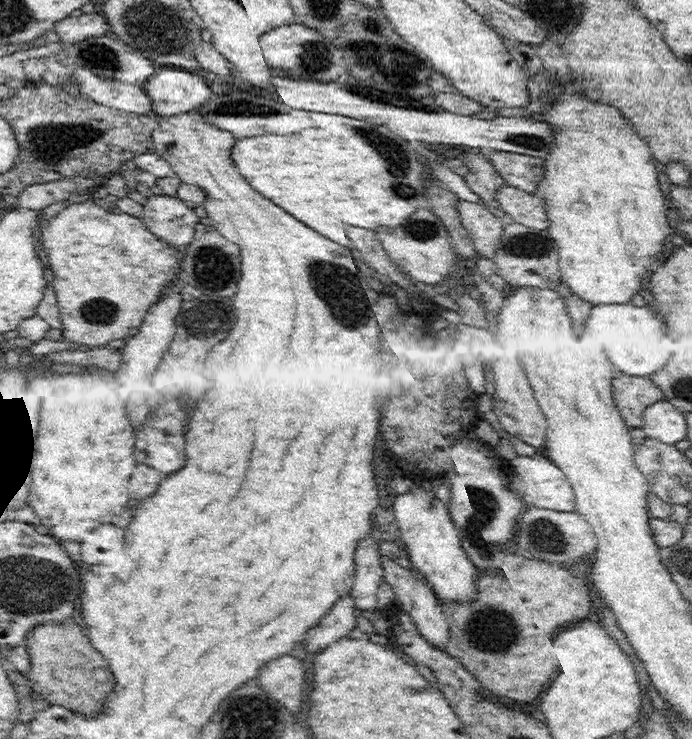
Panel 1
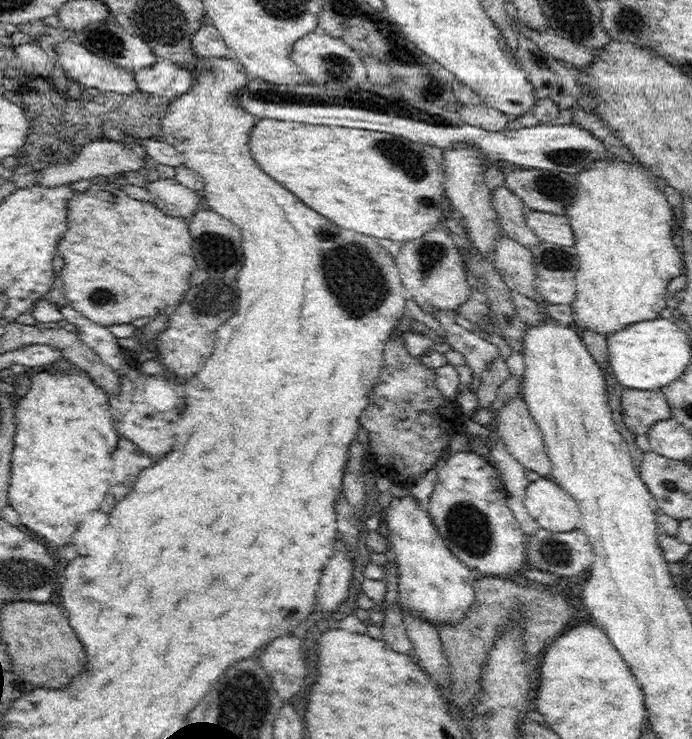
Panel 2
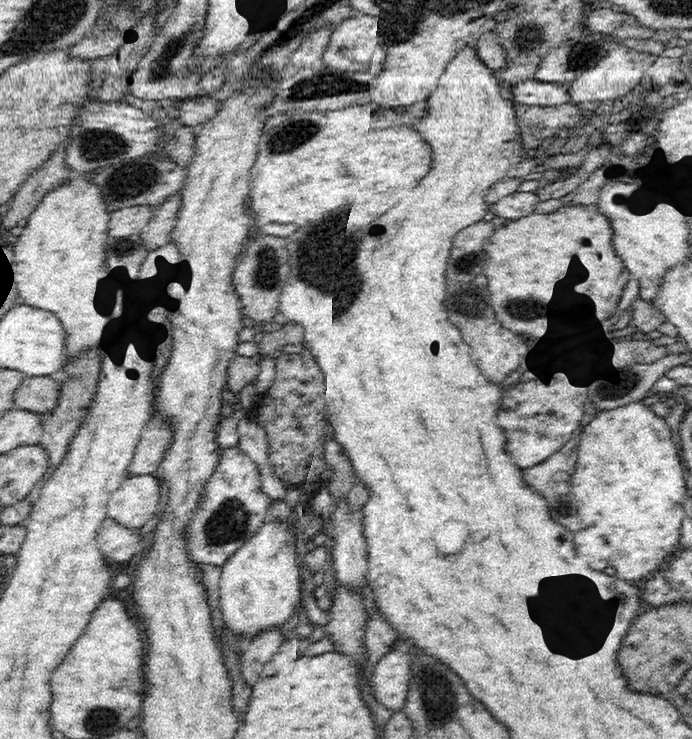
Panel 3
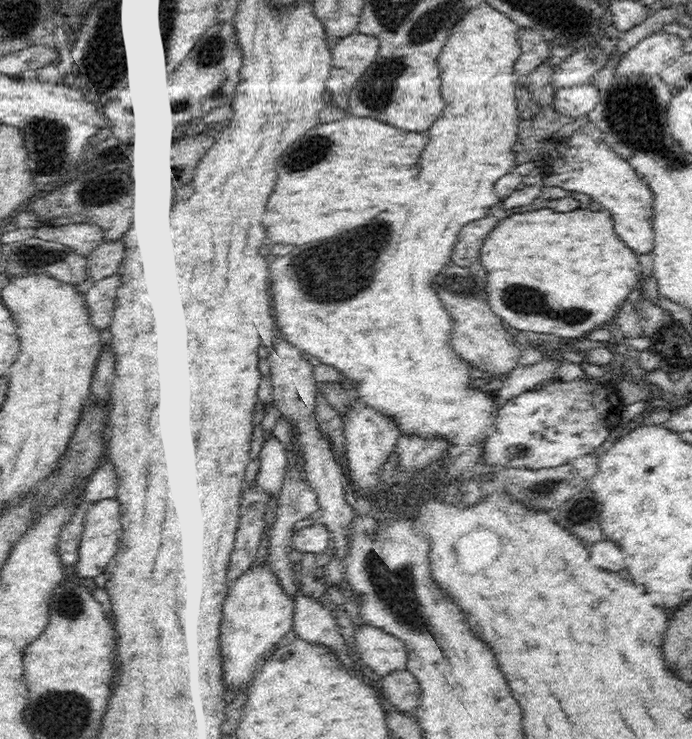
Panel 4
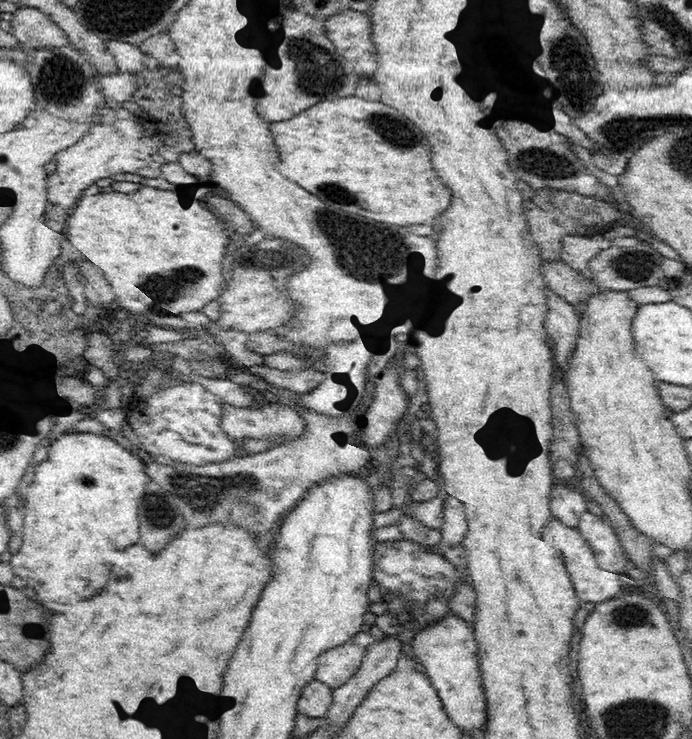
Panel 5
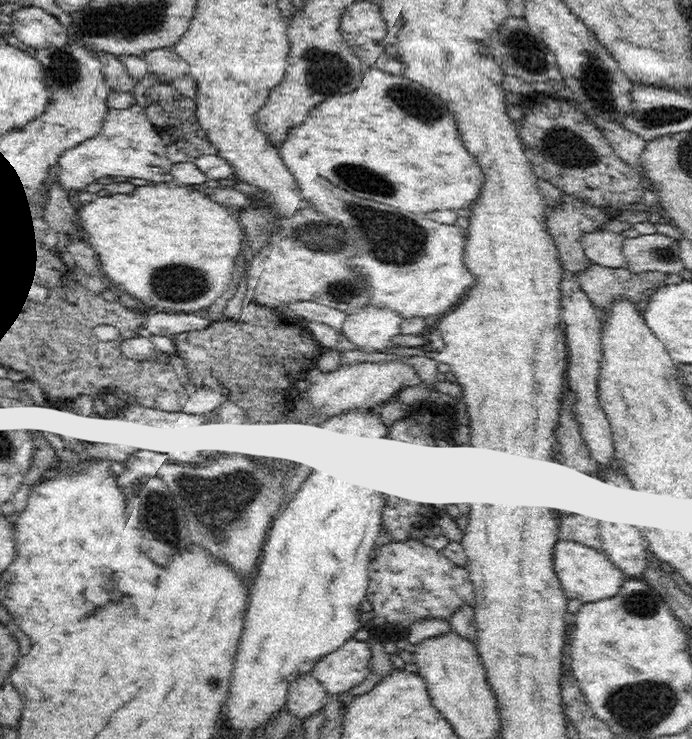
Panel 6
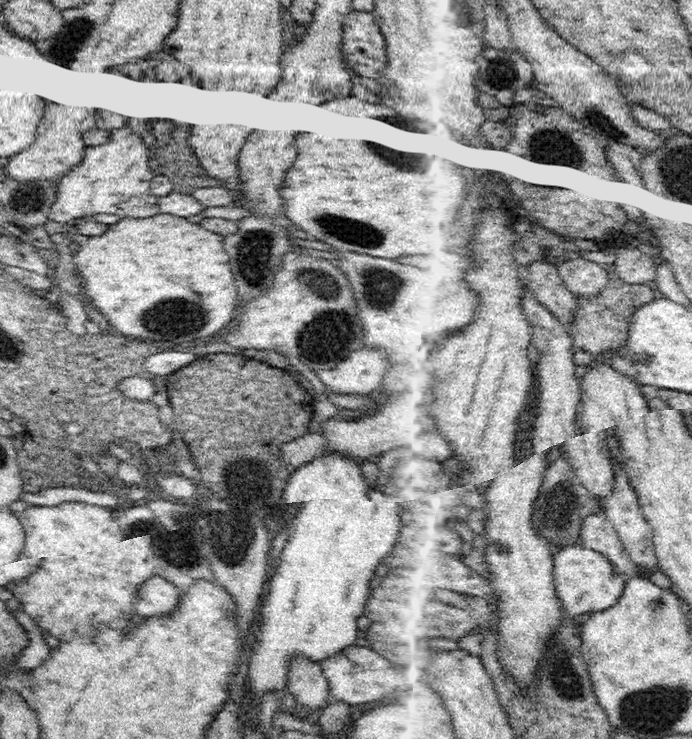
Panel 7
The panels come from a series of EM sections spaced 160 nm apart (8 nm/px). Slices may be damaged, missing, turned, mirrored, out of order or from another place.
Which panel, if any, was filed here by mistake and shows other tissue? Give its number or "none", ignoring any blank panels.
none

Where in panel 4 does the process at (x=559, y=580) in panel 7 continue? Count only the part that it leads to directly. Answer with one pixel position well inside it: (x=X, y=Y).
(x=98, y=541)

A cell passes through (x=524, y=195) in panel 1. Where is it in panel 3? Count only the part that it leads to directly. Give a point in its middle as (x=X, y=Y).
(x=128, y=222)

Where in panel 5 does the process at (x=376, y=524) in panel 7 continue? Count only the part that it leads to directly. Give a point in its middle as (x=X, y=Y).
(x=323, y=558)

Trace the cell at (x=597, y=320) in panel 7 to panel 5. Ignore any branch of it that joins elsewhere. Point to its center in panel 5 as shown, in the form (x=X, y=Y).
(x=561, y=278)

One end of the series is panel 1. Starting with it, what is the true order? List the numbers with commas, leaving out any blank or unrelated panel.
1, 2, 3, 4, 5, 6, 7

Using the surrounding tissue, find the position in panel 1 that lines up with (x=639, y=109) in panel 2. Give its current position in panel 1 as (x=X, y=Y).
(x=624, y=96)

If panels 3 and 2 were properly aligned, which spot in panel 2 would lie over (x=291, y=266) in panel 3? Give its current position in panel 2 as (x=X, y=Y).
(x=402, y=279)

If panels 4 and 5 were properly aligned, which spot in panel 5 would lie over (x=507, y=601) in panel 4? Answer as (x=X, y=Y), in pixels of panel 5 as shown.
(x=220, y=596)

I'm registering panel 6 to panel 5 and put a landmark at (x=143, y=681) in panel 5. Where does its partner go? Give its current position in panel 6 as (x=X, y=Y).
(x=137, y=688)

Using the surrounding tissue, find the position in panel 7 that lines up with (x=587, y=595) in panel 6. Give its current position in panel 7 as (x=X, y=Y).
(x=592, y=598)

